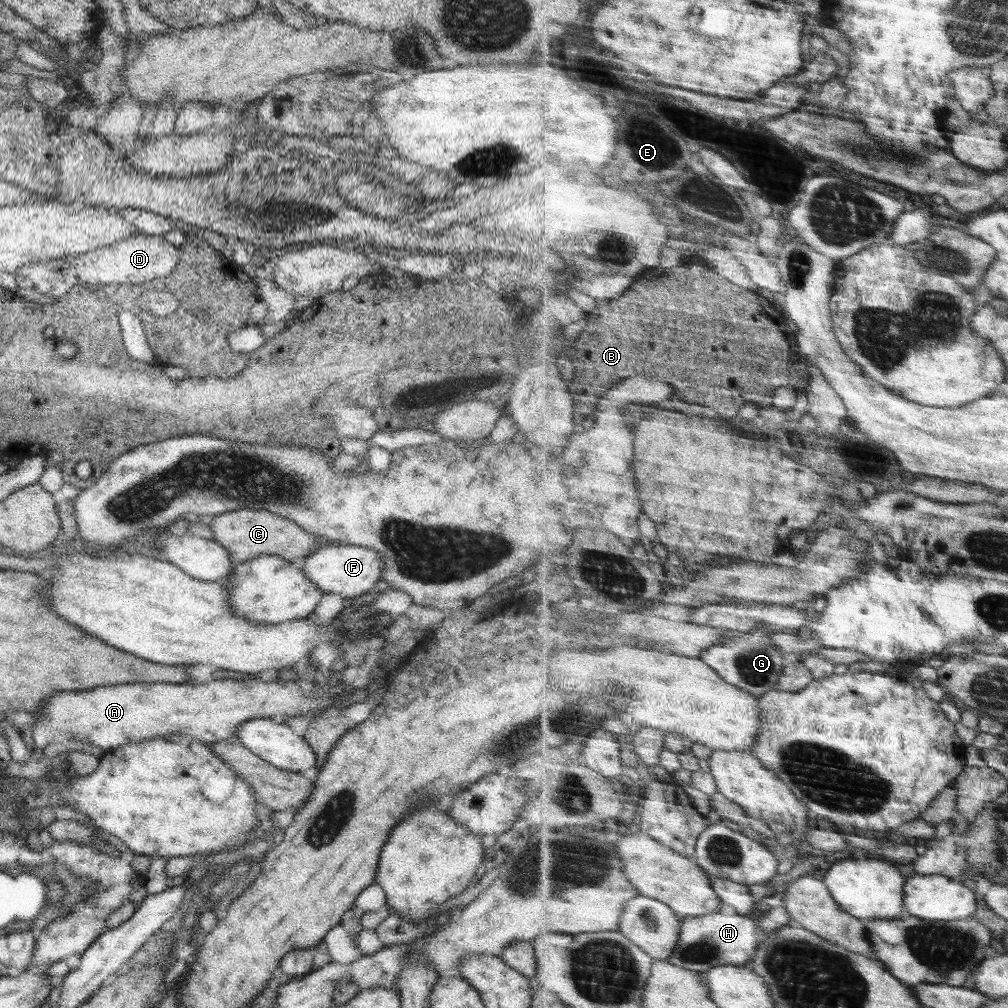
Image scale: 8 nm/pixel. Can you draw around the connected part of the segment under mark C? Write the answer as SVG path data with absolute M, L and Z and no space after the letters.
M240 509L214 515L211 519L213 539L230 553L232 563L241 563L255 556L274 555L288 561L301 561L325 544L325 539L306 532L293 520L264 510Z

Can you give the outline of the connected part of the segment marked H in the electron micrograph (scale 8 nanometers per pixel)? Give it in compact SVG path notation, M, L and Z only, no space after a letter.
M722 912L699 917L682 918L683 929L677 950L670 961L682 968L705 973L713 968L724 965L749 965L748 960L756 954L764 933L759 920L739 912Z

